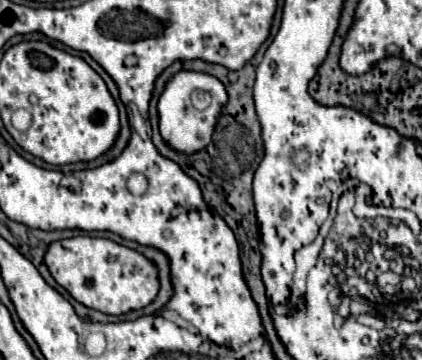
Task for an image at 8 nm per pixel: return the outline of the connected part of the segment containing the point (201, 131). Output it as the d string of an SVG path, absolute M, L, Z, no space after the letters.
M180 71L180 73L176 73L166 83L166 87L160 95L160 101L156 105L156 109L158 109L158 127L160 127L160 135L166 141L166 145L170 149L180 151L180 153L198 153L200 149L206 149L212 141L212 133L216 129L220 111L228 103L226 95L228 93L224 89L224 83L216 77L212 77L212 75L198 73L198 71Z

